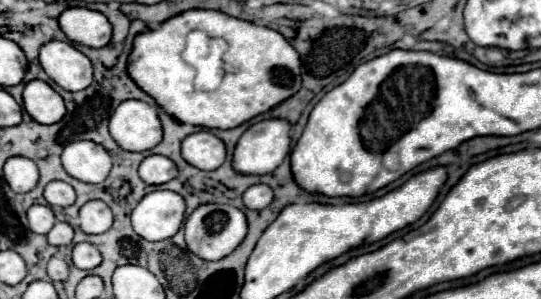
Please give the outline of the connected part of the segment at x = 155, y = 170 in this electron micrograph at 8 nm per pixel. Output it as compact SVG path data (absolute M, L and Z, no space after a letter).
M148 156L138 168L138 176L146 184L166 184L178 176L176 164L166 156Z

